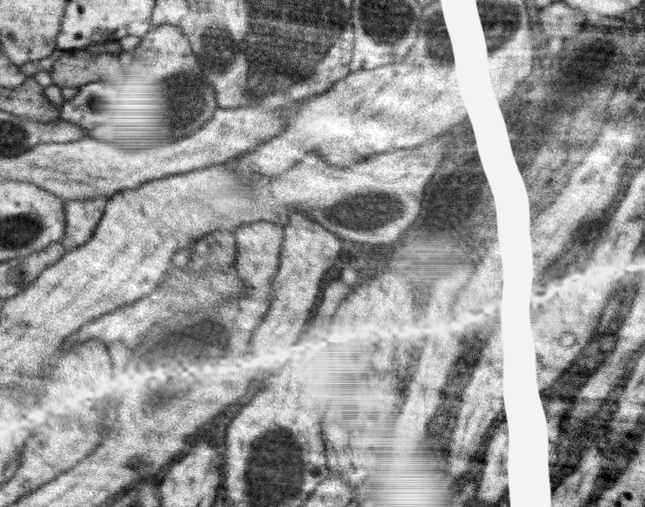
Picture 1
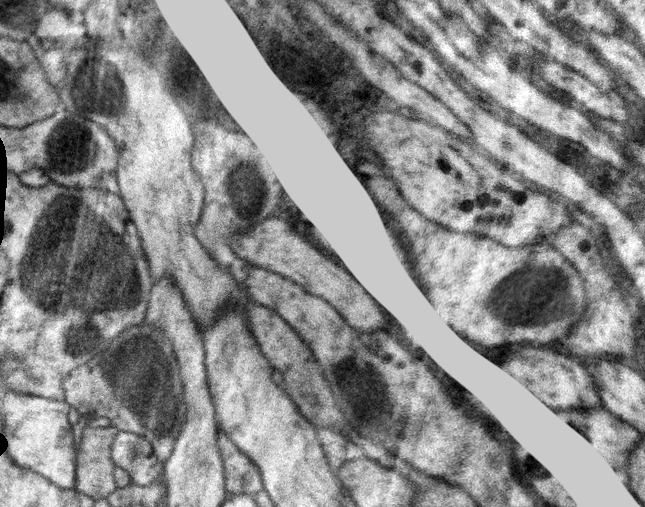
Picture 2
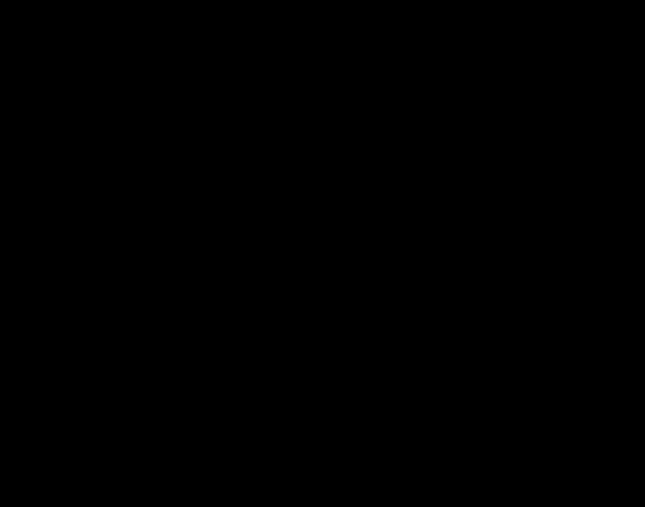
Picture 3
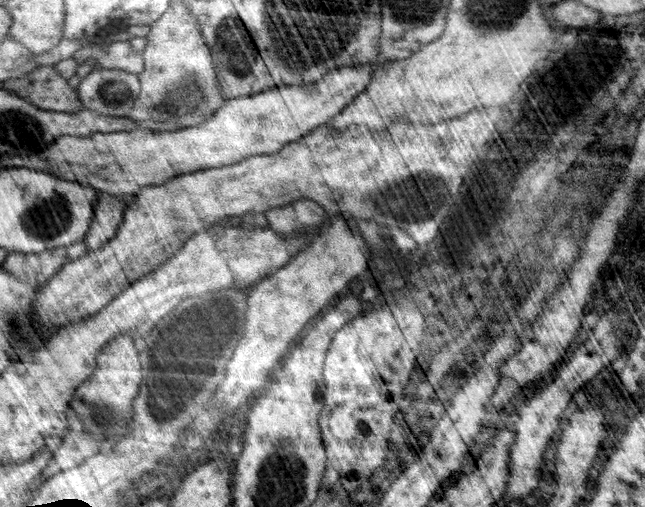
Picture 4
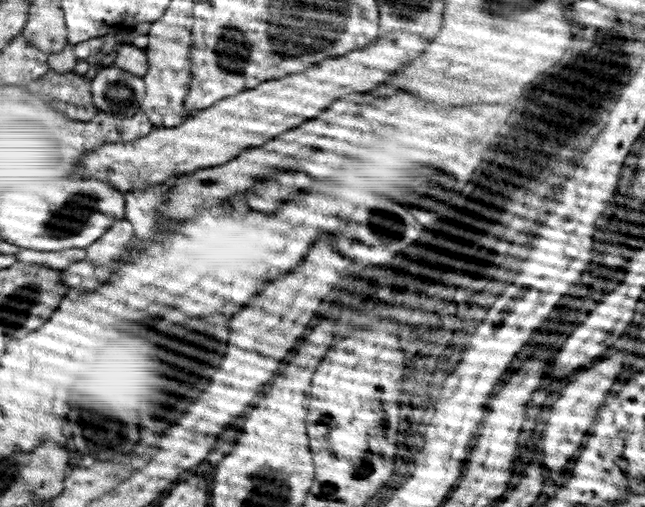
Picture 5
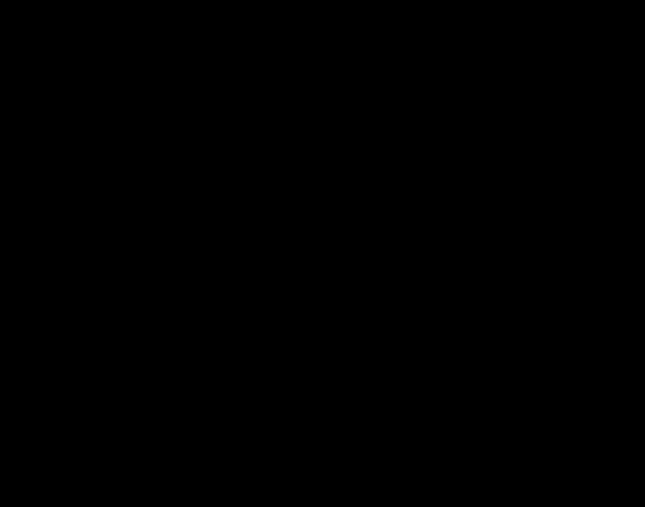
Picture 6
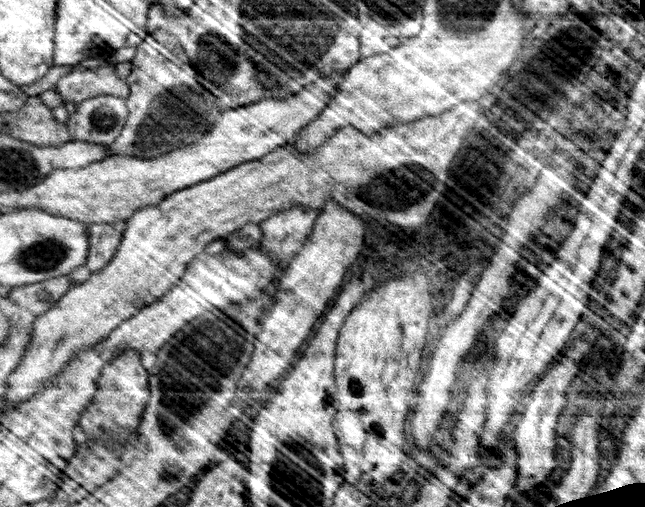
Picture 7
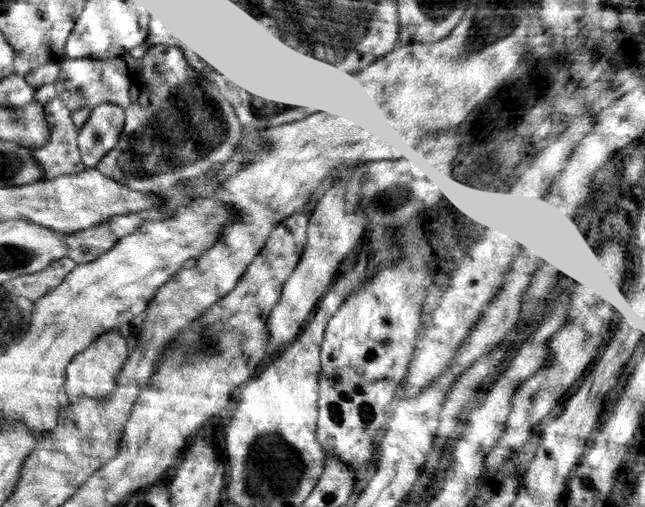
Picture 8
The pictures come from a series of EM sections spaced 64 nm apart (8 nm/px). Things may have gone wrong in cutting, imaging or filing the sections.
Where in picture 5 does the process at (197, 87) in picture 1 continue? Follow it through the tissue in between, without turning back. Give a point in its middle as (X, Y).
(168, 46)

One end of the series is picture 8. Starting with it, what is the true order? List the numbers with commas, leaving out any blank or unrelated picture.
8, 2, 1, 7, 4, 5

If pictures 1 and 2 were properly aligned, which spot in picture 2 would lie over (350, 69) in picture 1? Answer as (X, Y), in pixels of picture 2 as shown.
(116, 192)

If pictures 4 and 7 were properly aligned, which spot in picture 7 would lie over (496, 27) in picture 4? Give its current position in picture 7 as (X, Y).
(474, 18)

